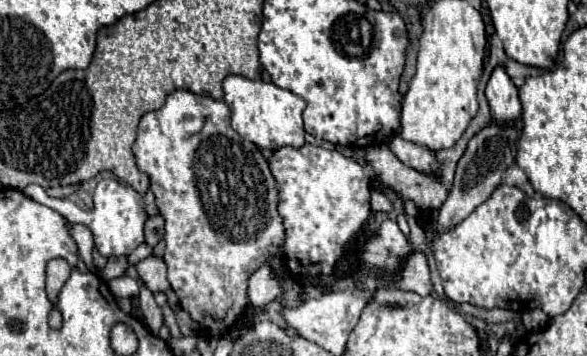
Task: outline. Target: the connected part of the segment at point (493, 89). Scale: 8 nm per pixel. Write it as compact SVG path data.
M497 65L491 73L491 79L485 89L493 121L515 125L521 119L521 101L519 101L519 89L513 85L511 77L503 69L503 65Z

